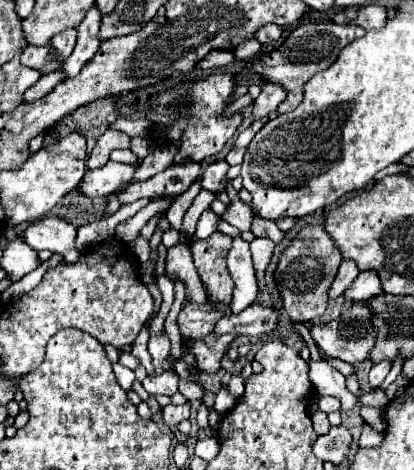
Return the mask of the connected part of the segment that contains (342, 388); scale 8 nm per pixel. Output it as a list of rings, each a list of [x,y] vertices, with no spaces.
[[[308,361],[310,365],[310,383],[314,385],[318,395],[332,395],[338,397],[342,403],[342,409],[356,407],[356,397],[346,389],[344,375],[334,369],[328,361]]]

